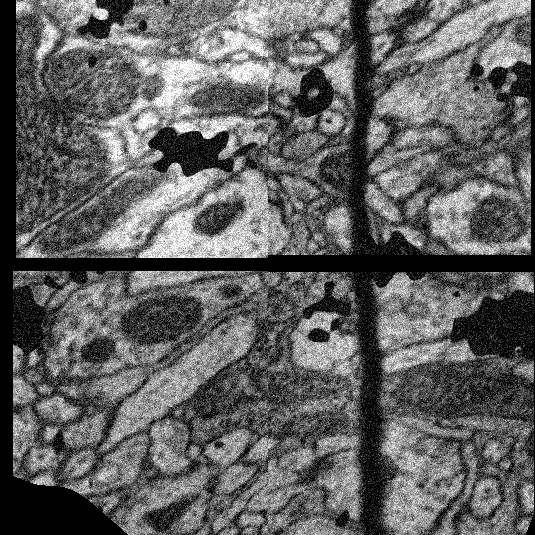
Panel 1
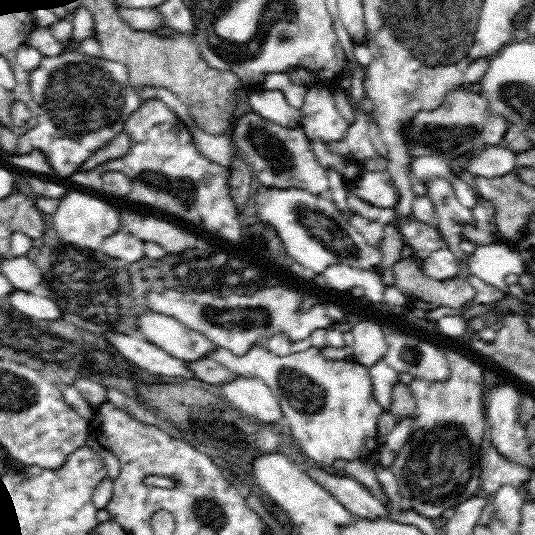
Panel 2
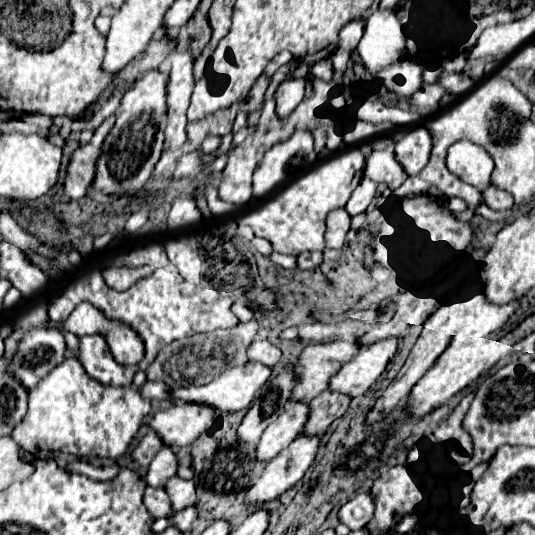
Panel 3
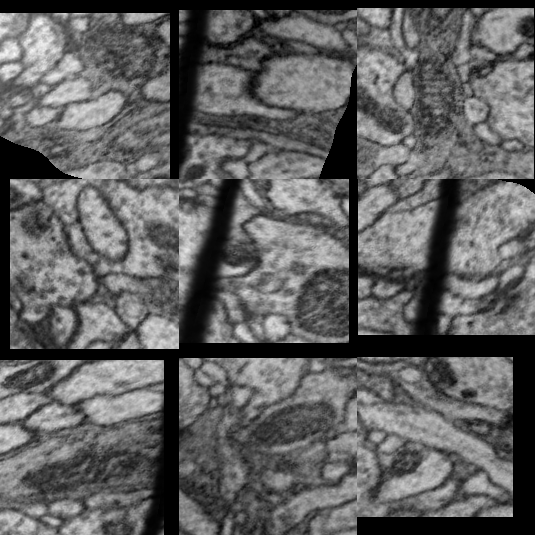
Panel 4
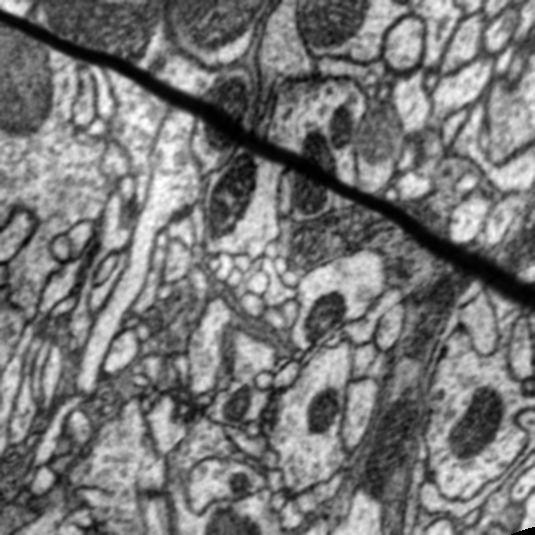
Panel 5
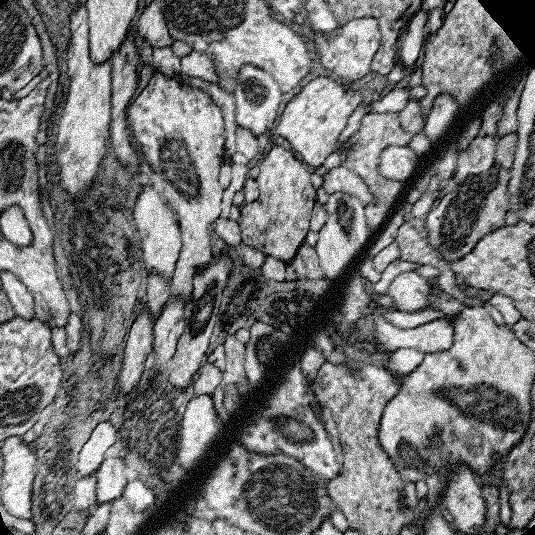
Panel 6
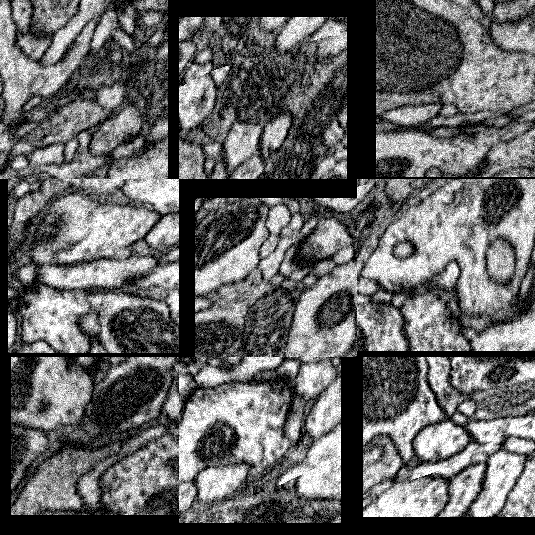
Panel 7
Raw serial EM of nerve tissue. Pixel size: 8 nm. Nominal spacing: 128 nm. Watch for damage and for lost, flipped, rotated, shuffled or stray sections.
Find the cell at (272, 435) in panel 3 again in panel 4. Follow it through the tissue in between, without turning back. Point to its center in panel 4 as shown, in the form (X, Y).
(16, 409)

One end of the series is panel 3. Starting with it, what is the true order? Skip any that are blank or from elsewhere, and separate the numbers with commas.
3, 4, 6, 2, 7, 5, 1

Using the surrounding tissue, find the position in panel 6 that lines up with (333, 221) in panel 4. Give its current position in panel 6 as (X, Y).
(304, 18)

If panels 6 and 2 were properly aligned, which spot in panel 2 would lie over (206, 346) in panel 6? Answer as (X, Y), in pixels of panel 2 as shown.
(168, 280)

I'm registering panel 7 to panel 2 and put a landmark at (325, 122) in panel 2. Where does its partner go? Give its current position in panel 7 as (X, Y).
(485, 154)

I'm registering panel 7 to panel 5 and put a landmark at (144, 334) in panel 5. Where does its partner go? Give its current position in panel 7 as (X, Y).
(110, 115)

